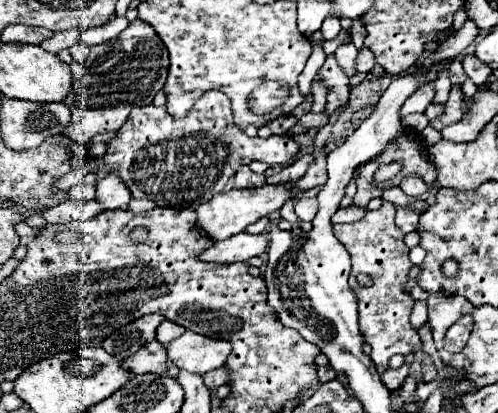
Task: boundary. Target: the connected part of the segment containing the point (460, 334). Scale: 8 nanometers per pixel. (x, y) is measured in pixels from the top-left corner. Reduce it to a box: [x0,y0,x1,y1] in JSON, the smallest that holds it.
[443,316,473,352]

